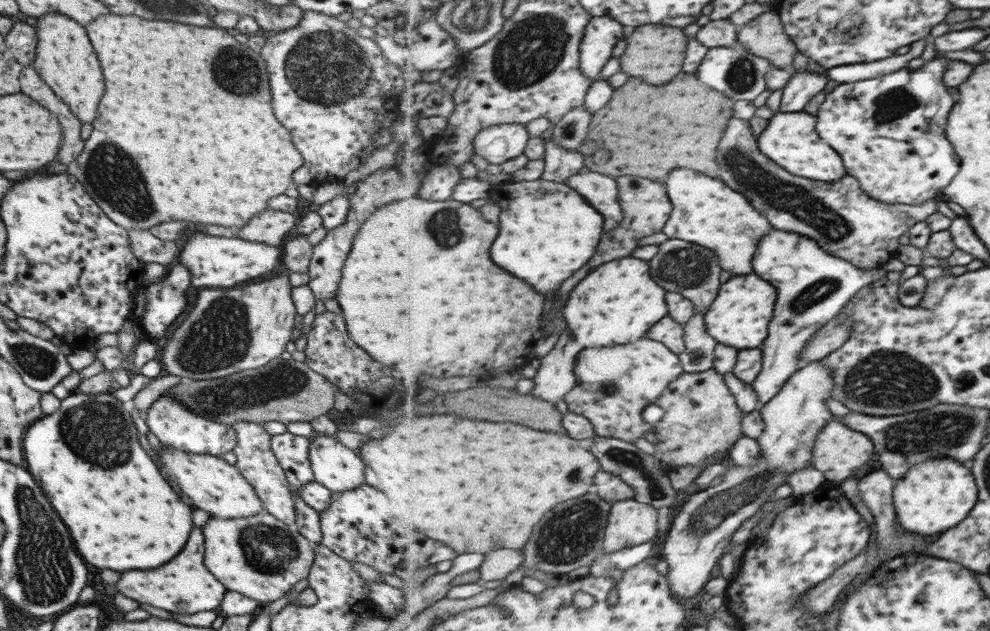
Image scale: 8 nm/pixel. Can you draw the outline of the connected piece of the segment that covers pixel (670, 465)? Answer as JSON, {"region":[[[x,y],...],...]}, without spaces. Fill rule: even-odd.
{"region":[[[717,370],[681,374],[655,405],[662,408],[664,415],[654,424],[654,434],[659,442],[655,444],[652,456],[663,470],[699,466],[719,452],[726,456],[737,440],[744,436],[741,428],[744,412],[729,392],[723,374]]]}

